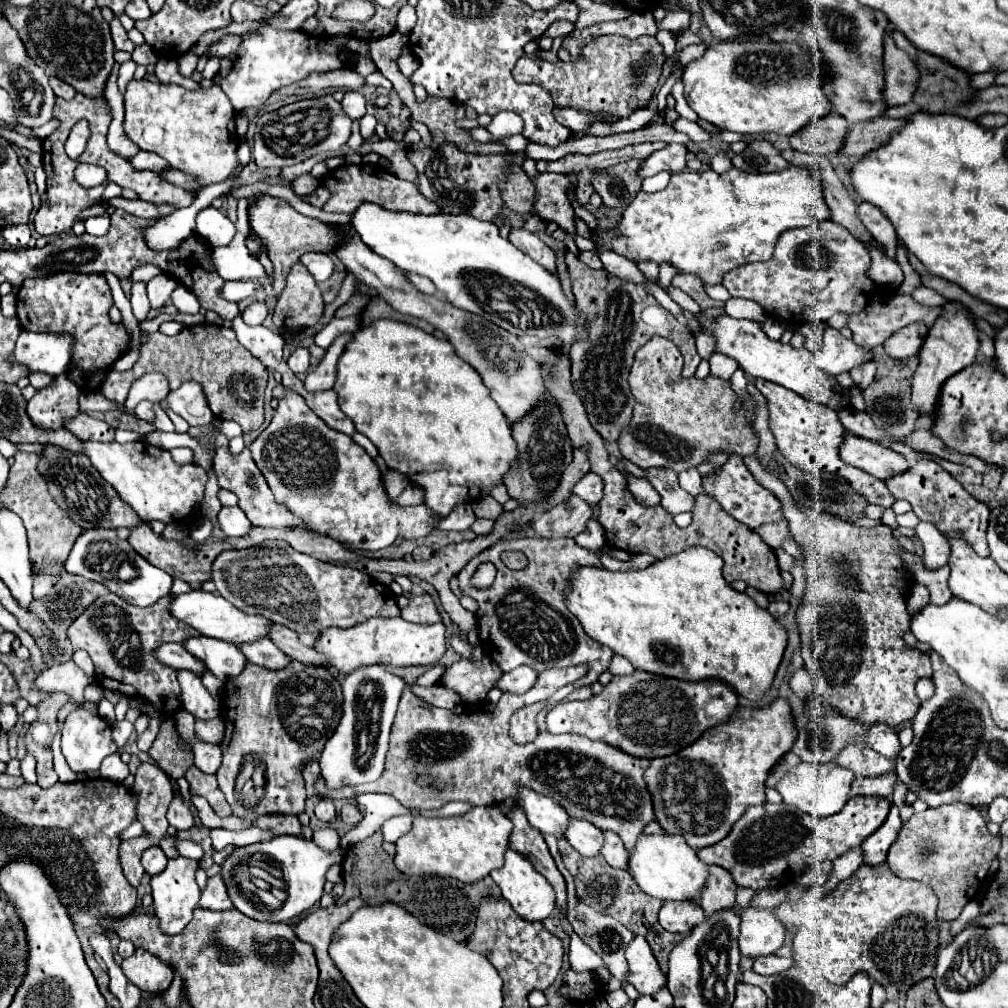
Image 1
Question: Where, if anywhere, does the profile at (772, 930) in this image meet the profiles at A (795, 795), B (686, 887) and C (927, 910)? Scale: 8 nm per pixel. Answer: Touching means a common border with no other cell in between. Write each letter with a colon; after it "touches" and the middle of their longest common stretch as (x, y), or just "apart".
A: apart
B: apart
C: touches (783, 934)

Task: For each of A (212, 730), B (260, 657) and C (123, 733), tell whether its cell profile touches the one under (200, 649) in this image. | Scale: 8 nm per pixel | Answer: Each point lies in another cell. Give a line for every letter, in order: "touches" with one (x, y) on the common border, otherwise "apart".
A: apart
B: touches (241, 652)
C: apart

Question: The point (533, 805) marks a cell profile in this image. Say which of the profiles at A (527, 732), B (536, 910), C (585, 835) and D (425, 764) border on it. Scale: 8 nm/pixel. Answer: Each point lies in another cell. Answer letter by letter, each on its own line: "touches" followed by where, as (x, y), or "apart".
A: apart
B: apart
C: touches (566, 826)
D: touches (542, 794)

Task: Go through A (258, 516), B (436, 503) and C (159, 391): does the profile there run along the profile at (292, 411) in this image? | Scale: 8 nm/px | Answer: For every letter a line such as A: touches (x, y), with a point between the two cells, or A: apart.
A: touches (272, 492)
B: touches (432, 510)
C: apart

